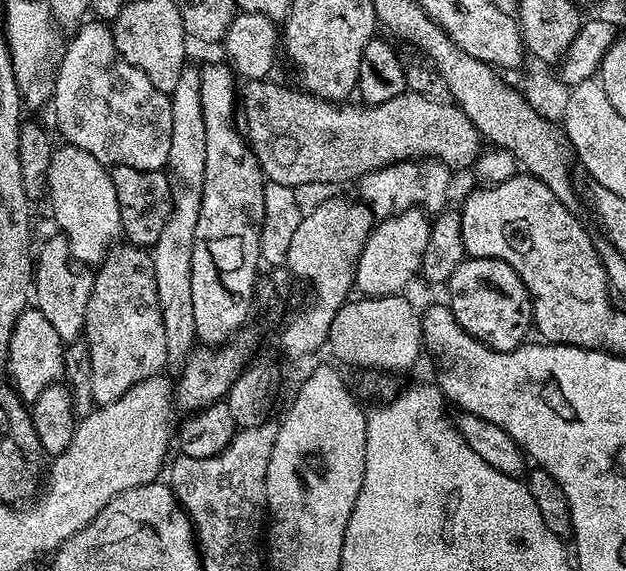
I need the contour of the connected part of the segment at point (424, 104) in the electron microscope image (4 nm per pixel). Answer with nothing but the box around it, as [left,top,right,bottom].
[240,78,480,190]

